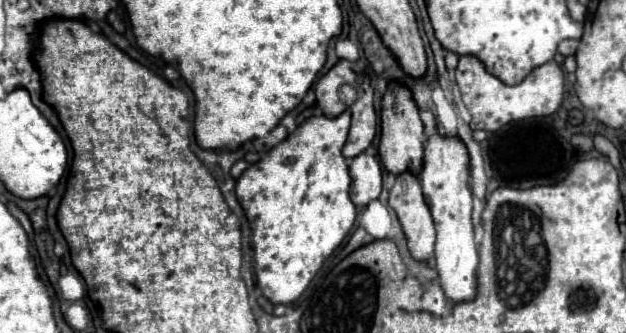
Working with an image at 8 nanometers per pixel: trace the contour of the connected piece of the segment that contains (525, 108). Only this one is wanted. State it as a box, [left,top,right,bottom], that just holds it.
[456,55,564,133]

